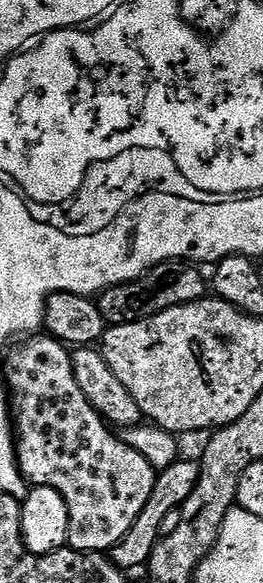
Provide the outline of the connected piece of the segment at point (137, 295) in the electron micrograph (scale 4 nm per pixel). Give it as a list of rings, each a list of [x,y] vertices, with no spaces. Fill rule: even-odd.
[[[168,262],[151,268],[138,280],[130,280],[128,284],[118,284],[116,288],[109,288],[98,297],[97,303],[103,319],[108,325],[128,324],[155,316],[167,308],[192,304],[195,300],[204,299],[209,284],[198,272],[196,265],[191,262]]]

